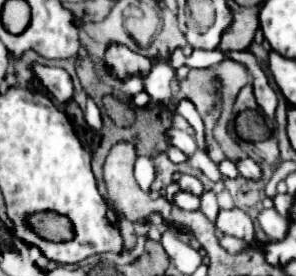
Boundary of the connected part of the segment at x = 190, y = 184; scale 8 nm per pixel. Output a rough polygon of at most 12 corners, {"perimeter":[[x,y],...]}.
{"perimeter":[[181,175],[181,191],[203,193],[199,179],[191,175]]}

